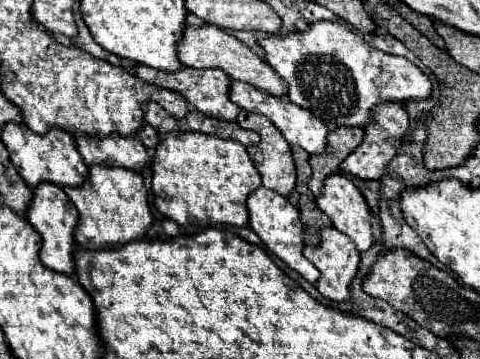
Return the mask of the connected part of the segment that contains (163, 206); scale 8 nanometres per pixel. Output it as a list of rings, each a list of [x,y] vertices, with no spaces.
[[[167,133],[161,143],[155,147],[153,159],[153,205],[165,217],[173,217],[181,227],[213,227],[213,225],[235,225],[245,227],[249,221],[245,199],[251,191],[261,185],[261,175],[251,163],[247,149],[229,139],[219,139],[215,135],[205,133]]]

